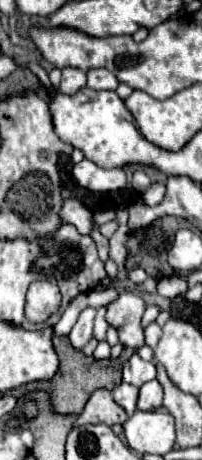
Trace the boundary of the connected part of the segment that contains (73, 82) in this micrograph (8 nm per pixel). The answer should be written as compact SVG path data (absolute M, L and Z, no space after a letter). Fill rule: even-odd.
M63 68L63 78L59 84L59 90L65 94L75 94L77 90L81 90L85 86L87 78L85 72L79 68Z

